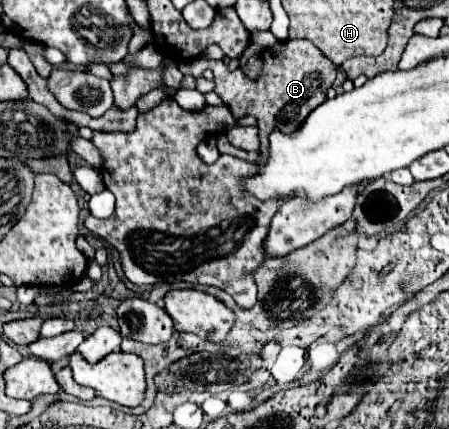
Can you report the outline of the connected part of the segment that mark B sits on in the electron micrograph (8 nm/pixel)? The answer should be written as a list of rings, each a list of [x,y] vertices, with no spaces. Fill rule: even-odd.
[[[307,40],[277,42],[273,48],[263,52],[261,60],[263,60],[263,72],[259,80],[245,78],[241,70],[229,72],[223,60],[207,60],[207,68],[215,74],[215,92],[231,108],[233,116],[257,118],[257,128],[261,138],[261,150],[257,162],[265,164],[269,152],[269,134],[273,130],[293,134],[295,130],[301,128],[309,112],[313,112],[319,104],[327,100],[327,90],[335,82],[335,64],[323,58],[323,54],[319,54],[313,42]]]

